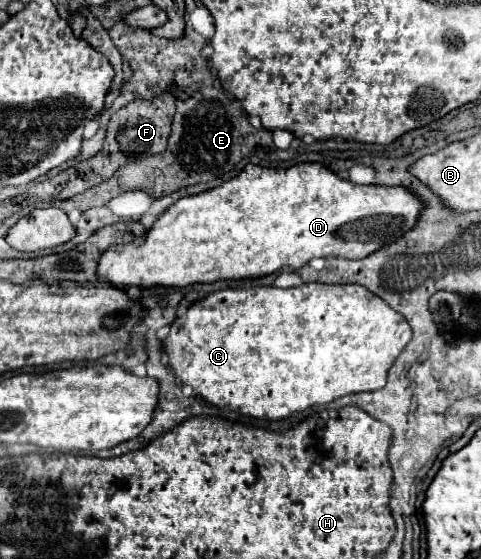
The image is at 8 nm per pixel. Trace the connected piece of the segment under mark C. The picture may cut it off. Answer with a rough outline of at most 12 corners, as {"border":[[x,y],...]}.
{"border":[[361,285],[215,291],[161,339],[221,411],[377,391],[411,339]]}

